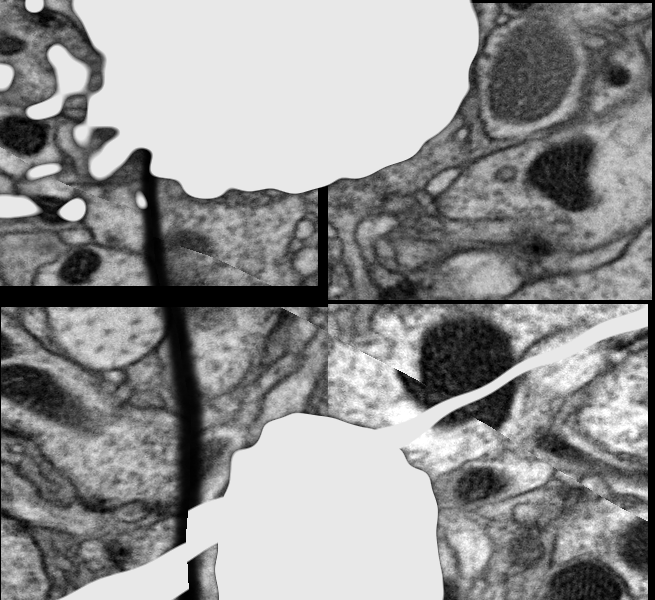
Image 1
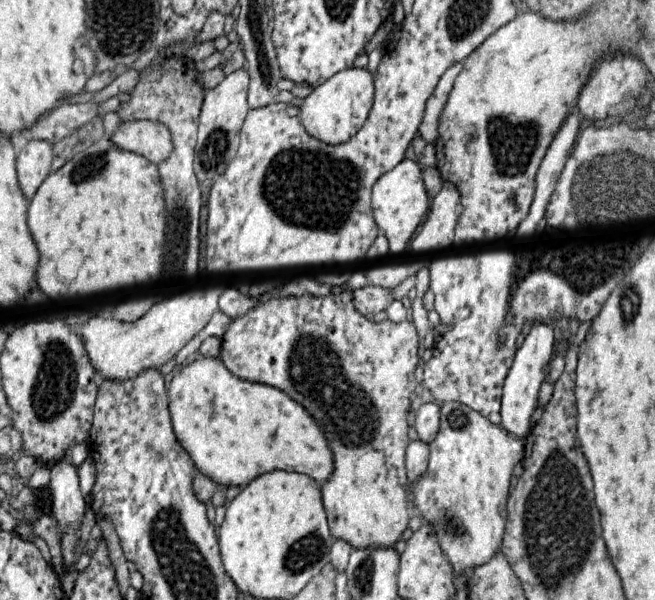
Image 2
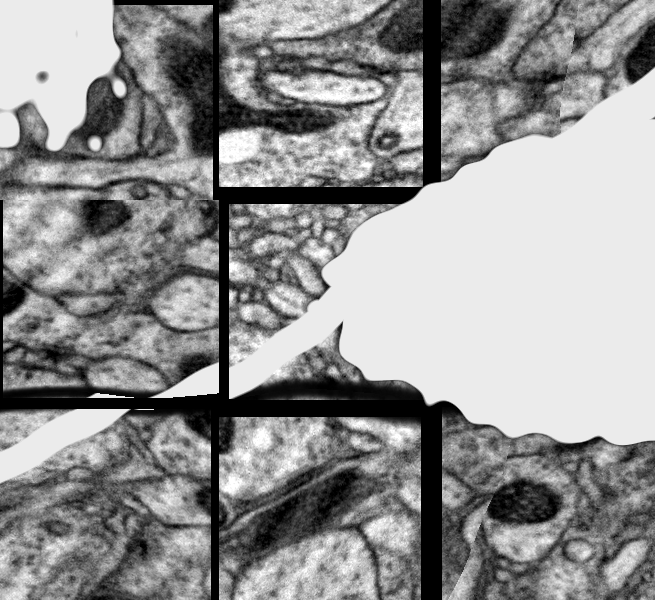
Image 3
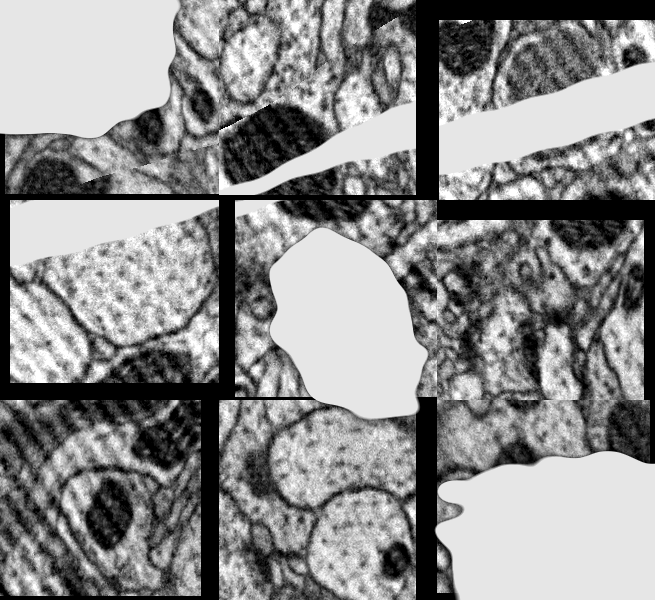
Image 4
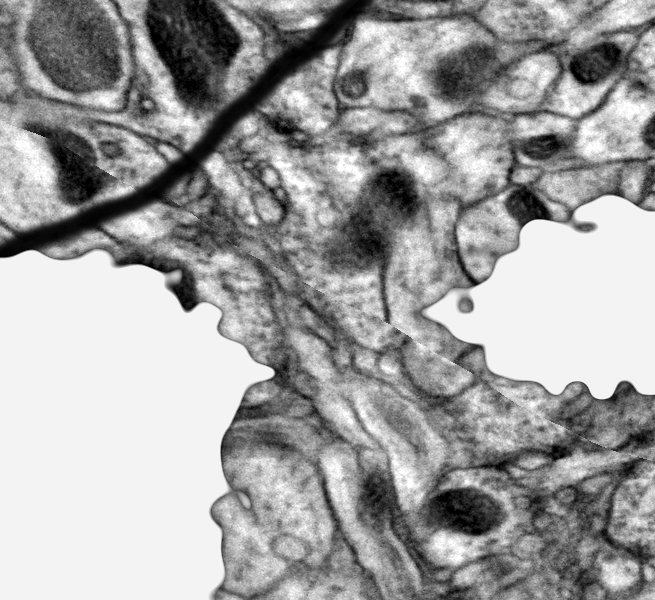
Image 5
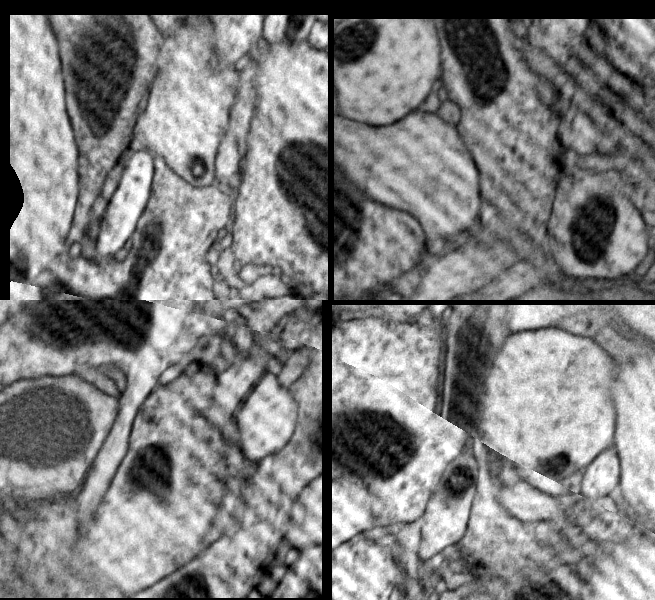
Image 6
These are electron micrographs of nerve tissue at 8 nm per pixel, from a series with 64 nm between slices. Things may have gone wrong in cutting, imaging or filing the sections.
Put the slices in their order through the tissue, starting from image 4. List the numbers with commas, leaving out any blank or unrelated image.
4, 1, 5, 2, 6, 3

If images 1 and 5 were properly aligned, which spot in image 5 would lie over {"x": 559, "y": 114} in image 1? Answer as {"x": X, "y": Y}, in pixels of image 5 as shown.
{"x": 50, "y": 89}

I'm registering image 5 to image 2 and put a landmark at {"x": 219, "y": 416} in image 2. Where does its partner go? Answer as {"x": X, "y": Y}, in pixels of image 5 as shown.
{"x": 426, "y": 330}

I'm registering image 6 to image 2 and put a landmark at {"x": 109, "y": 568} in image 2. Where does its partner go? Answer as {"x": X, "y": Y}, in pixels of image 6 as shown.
{"x": 548, "y": 45}

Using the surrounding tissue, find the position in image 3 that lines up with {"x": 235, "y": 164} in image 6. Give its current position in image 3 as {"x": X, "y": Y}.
{"x": 405, "y": 170}

